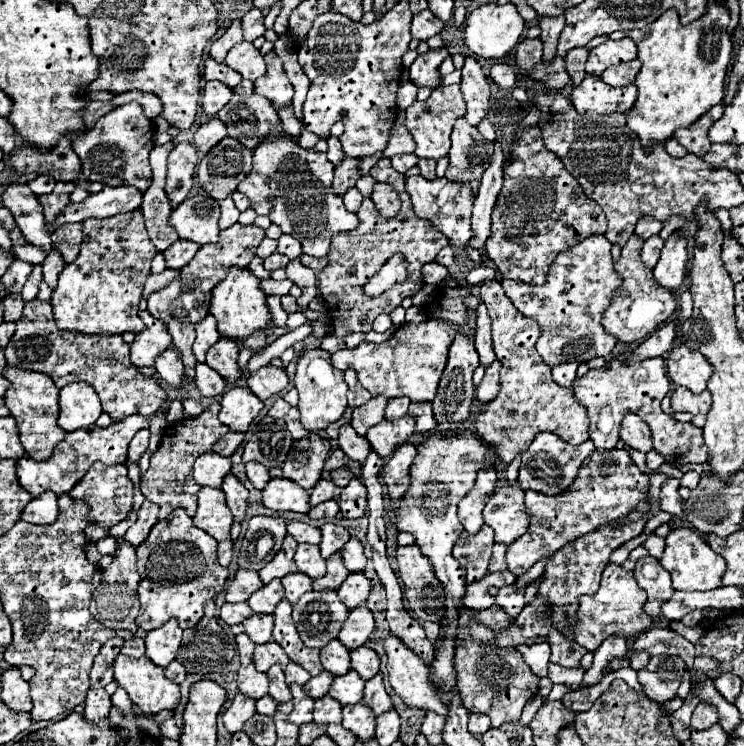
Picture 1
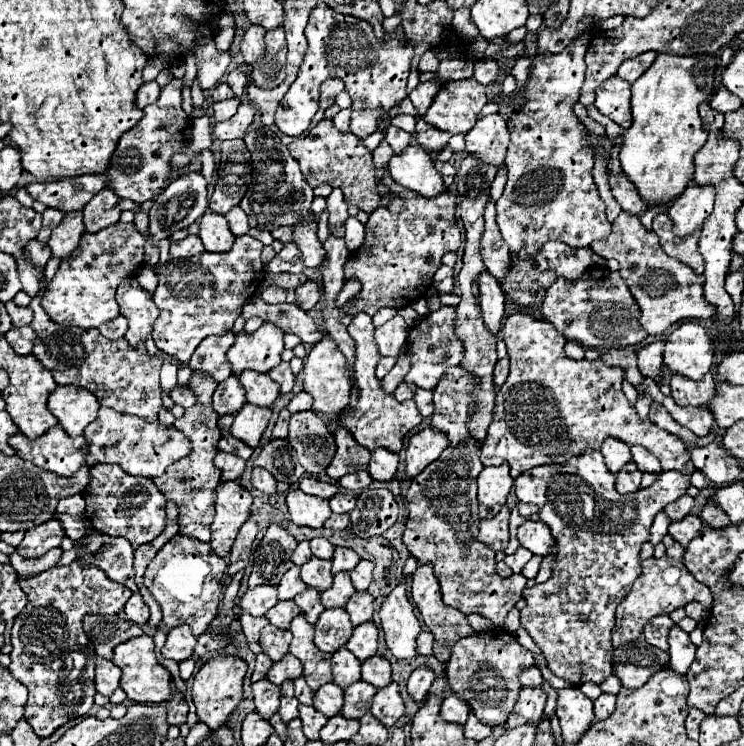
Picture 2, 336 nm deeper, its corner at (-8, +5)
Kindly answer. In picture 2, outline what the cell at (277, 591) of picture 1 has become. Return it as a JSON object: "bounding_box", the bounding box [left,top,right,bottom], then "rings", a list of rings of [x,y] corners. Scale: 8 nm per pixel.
{"bounding_box":[266,601,300,629],"rings":[[[278,601],[268,613],[266,613],[266,619],[278,627],[278,629],[288,629],[290,627],[290,621],[300,615],[298,611],[298,605],[294,601]]]}

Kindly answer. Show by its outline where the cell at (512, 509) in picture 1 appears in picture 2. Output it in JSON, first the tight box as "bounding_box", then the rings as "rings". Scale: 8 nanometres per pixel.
{"bounding_box":[518,521,554,557],"rings":[[[526,521],[518,527],[518,541],[524,549],[528,549],[534,555],[546,557],[552,553],[552,545],[554,545],[554,537],[550,533],[550,529],[546,527],[546,523],[542,521]]]}

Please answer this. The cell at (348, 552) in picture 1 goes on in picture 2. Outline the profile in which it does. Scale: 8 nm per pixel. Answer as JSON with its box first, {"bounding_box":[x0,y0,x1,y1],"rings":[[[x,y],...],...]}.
{"bounding_box":[350,559,374,591],"rings":[[[364,559],[352,569],[350,577],[352,577],[352,583],[354,583],[356,591],[366,591],[368,589],[368,585],[372,581],[372,569],[374,569],[374,565],[370,561],[364,561]]]}

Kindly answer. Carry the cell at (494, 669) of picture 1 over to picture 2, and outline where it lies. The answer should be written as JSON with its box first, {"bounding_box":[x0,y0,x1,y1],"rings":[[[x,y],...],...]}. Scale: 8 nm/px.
{"bounding_box":[446,629,534,727],"rings":[[[490,629],[484,633],[474,633],[472,637],[460,639],[452,649],[446,663],[446,679],[450,689],[464,699],[478,719],[490,727],[504,725],[520,691],[518,675],[534,665],[532,653],[516,643],[514,635],[504,629]]]}

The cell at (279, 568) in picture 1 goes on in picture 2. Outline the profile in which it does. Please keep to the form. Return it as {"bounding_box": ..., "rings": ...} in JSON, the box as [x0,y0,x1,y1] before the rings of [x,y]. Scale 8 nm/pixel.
{"bounding_box":[278,567,306,601],"rings":[[[292,567],[290,571],[284,573],[284,577],[280,579],[278,585],[278,599],[280,601],[288,601],[294,599],[298,593],[302,593],[306,589],[306,585],[300,579],[300,567]]]}

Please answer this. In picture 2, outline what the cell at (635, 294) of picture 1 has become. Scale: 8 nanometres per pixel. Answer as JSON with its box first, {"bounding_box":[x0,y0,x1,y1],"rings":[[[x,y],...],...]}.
{"bounding_box":[590,211,716,335],"rings":[[[622,211],[612,225],[612,233],[606,239],[592,243],[590,249],[604,259],[616,259],[620,263],[620,275],[642,311],[640,325],[650,335],[662,335],[670,325],[682,319],[712,319],[716,315],[714,307],[704,299],[702,275],[694,275],[690,267],[668,257],[662,251],[656,233],[646,231],[636,215]]]}

